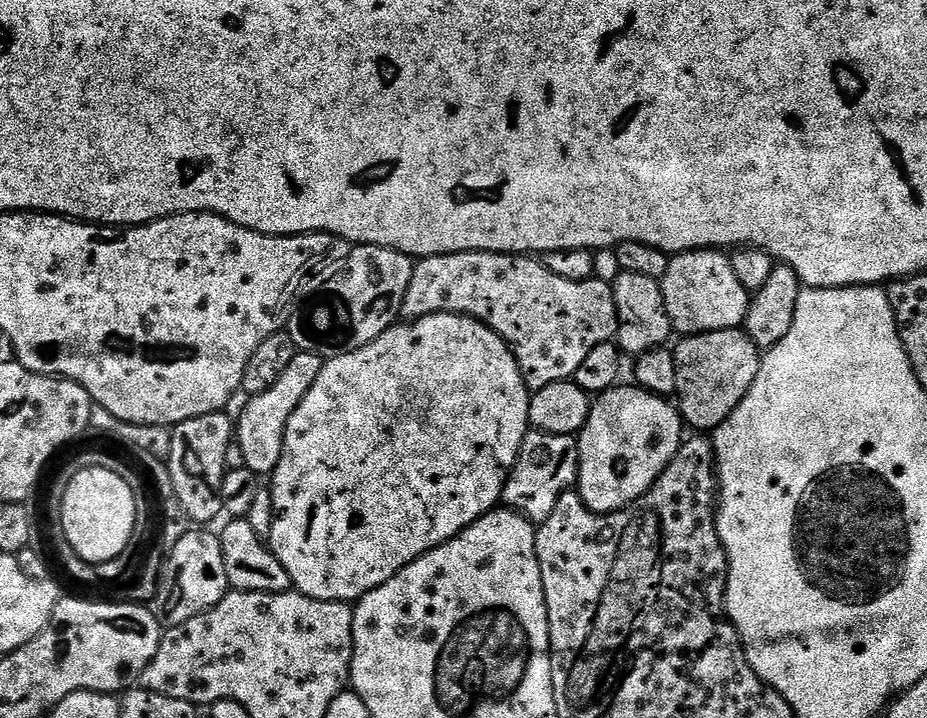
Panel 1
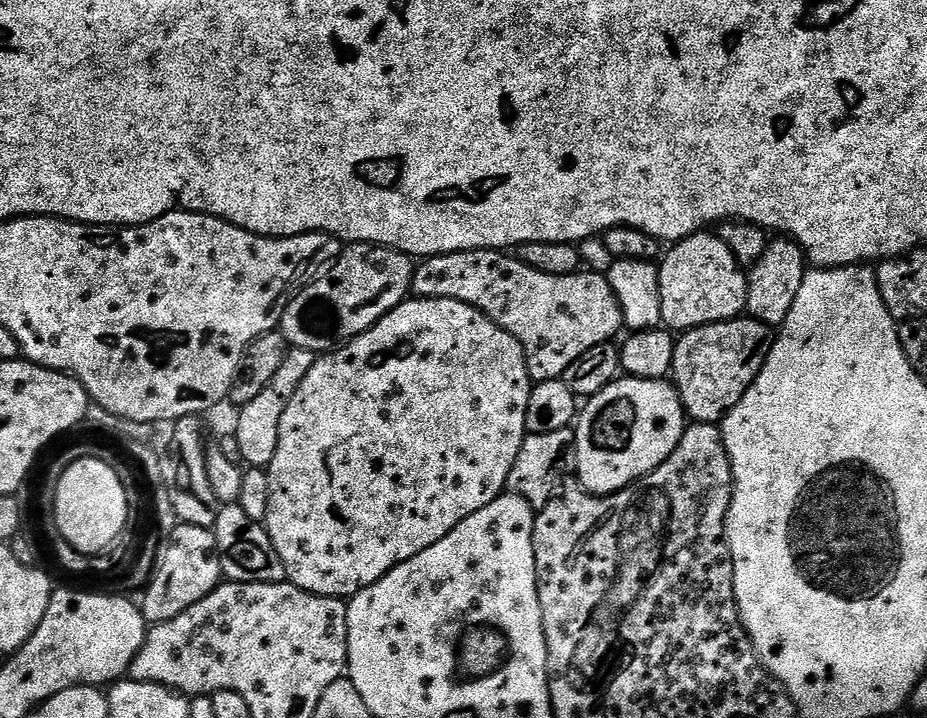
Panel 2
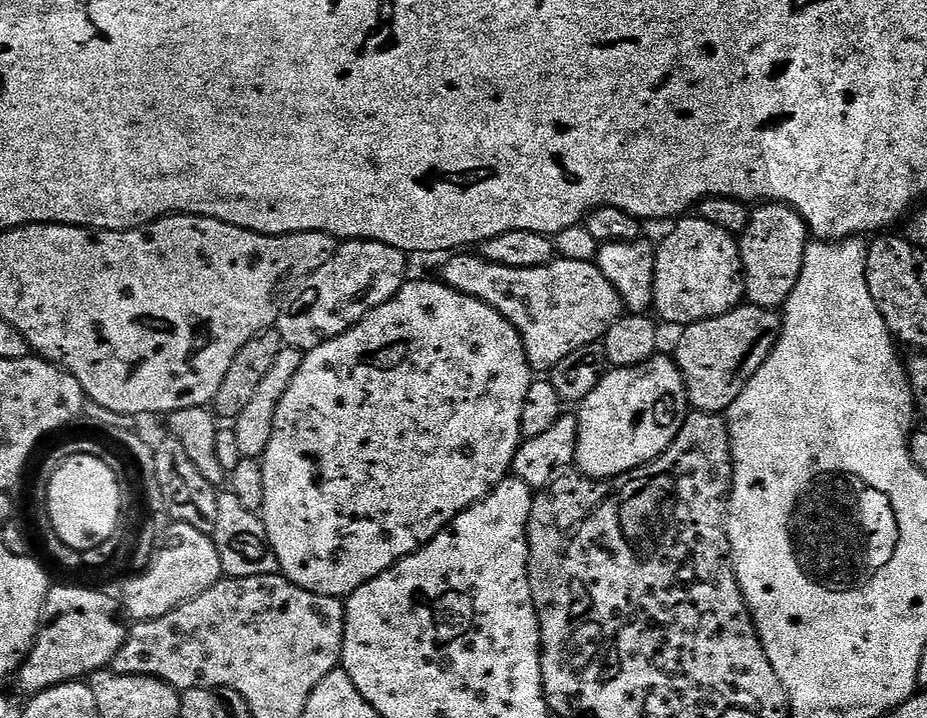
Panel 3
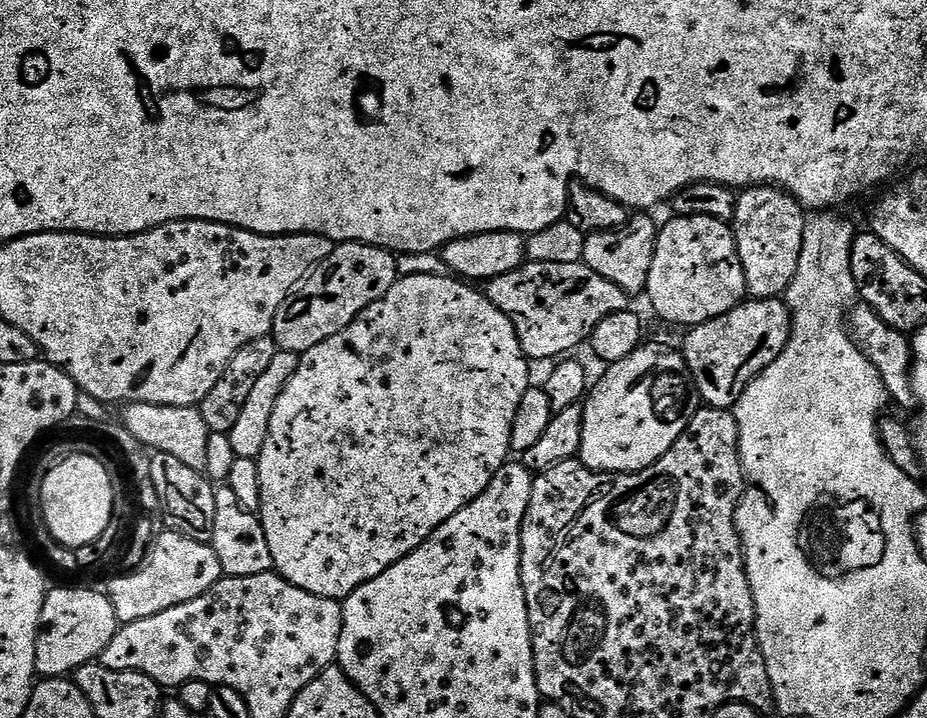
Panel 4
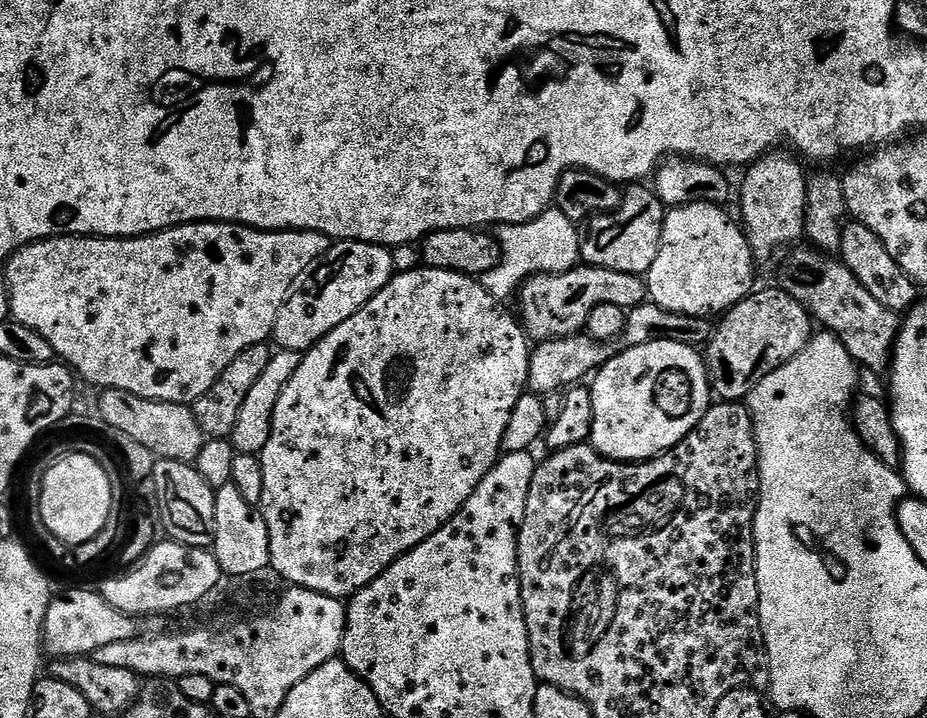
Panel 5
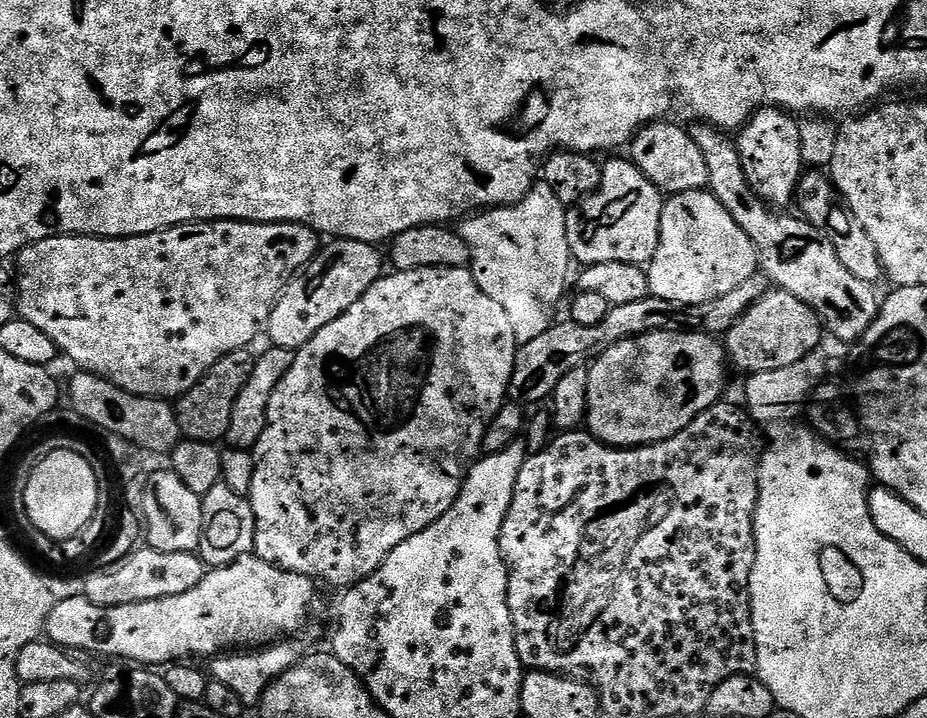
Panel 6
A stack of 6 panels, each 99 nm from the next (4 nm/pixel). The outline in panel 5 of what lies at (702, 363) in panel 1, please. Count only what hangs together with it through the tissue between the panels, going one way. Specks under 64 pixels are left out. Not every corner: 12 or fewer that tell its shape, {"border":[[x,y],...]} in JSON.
{"border":[[753,291],[706,345],[721,401],[743,401],[814,335],[789,292]]}

